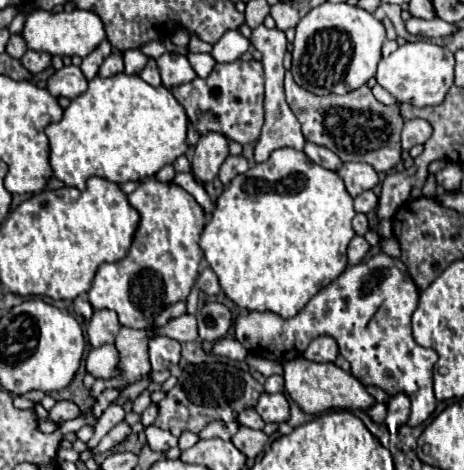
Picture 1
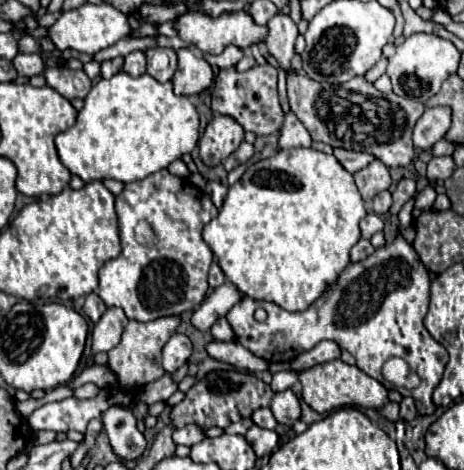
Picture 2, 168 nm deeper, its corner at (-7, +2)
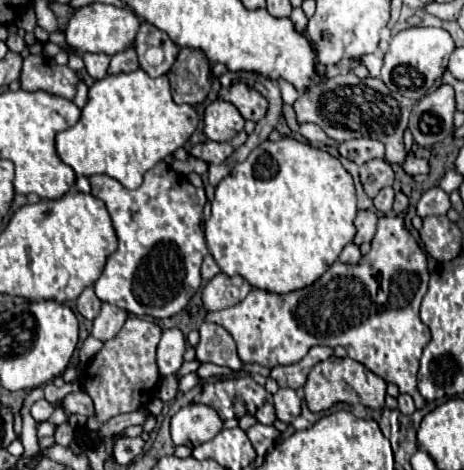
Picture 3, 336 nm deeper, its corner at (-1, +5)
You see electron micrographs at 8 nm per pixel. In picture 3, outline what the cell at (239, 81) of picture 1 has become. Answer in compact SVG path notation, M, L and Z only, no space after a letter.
M233 83L227 89L225 101L231 101L241 111L241 115L249 121L259 121L267 113L265 97L259 91L255 91L253 87L247 87L245 83Z

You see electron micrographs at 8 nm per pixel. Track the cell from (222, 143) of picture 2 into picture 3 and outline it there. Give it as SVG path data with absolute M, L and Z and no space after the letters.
M215 99L205 109L205 135L211 141L229 141L245 125L243 115L229 101Z

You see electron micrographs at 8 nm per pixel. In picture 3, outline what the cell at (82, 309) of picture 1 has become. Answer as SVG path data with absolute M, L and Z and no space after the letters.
M87 287L87 289L79 295L79 299L77 299L77 311L79 311L85 319L95 319L97 313L99 313L99 309L101 309L99 297L95 295L93 287Z

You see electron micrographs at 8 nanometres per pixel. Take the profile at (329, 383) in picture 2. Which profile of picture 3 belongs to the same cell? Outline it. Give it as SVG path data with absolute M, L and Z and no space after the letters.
M329 357L327 361L317 363L305 383L305 401L307 407L313 413L325 411L329 407L333 407L335 403L347 403L347 405L355 405L361 403L365 407L371 409L381 409L385 405L385 381L375 375L373 371L369 371L365 365L361 365L355 359L339 359L339 357Z

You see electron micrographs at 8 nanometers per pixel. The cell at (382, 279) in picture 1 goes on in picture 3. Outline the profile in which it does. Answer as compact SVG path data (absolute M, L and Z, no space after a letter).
M405 215L397 217L381 217L377 225L377 233L371 241L371 251L357 263L345 265L335 261L313 285L289 291L289 293L269 293L265 289L251 289L251 293L237 305L209 311L207 321L225 327L235 339L239 359L243 363L257 363L267 369L277 365L293 365L299 363L307 351L315 345L325 347L345 347L351 359L357 359L365 367L369 367L375 375L381 375L387 383L395 383L401 393L407 393L415 399L417 409L425 407L427 401L417 391L417 367L421 359L423 347L429 343L431 333L429 327L419 319L421 299L427 293L429 271L427 271L427 255L415 241L415 237L405 229Z

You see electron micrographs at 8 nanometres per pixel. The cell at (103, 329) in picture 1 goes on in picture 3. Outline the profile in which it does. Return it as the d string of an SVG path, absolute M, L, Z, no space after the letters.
M103 303L101 313L93 321L91 335L101 339L101 341L109 341L119 333L119 329L123 327L125 319L127 319L127 313L123 309L115 307L111 303Z

